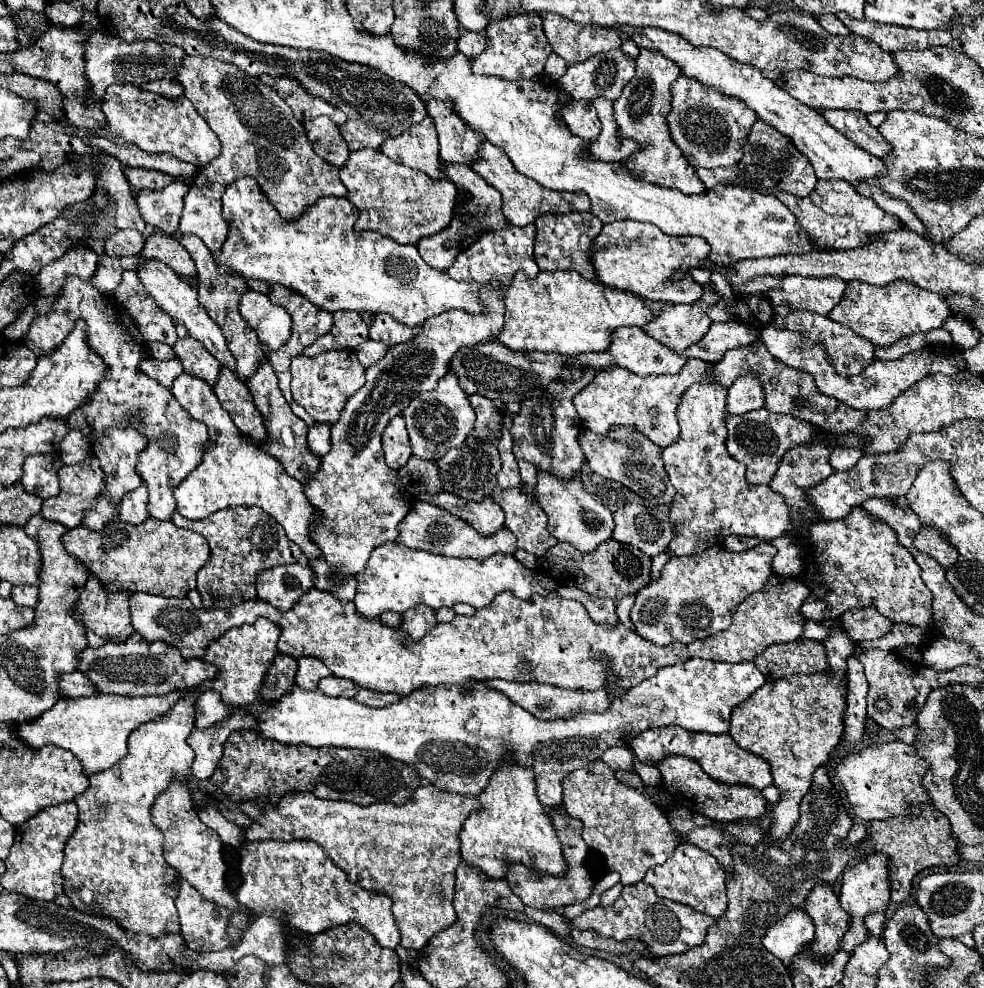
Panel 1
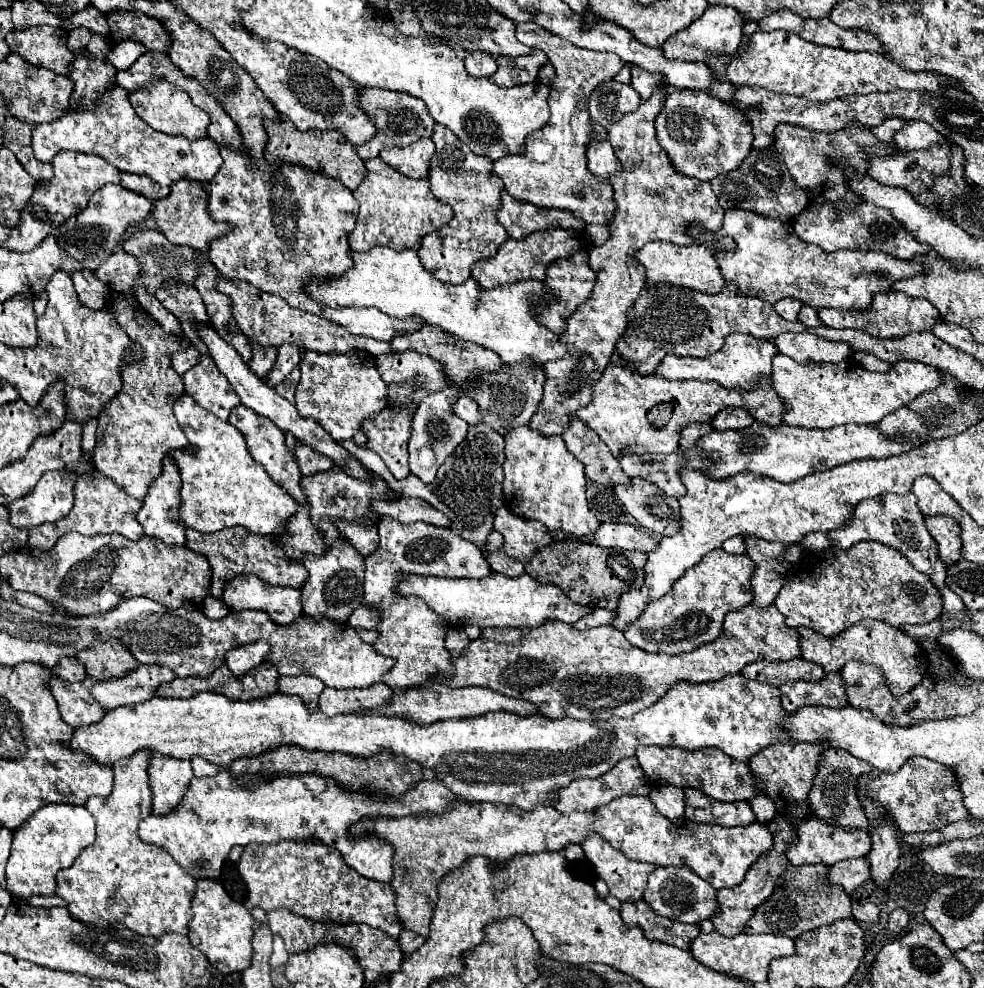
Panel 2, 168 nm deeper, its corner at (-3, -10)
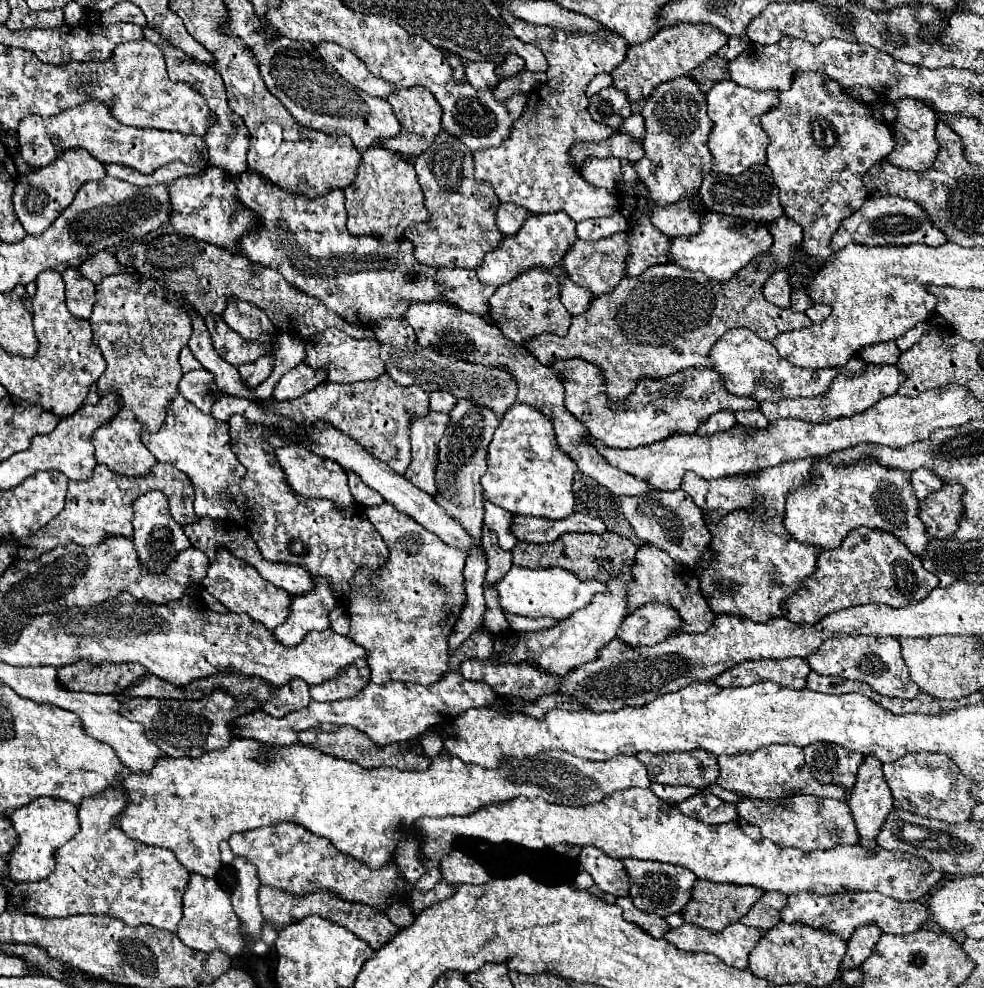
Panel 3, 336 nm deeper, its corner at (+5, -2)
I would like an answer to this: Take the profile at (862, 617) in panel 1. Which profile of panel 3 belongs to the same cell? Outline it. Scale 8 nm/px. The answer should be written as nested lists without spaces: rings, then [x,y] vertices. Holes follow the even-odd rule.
[[[844,636],[826,640],[814,654],[808,658],[808,664],[814,672],[826,676],[842,676],[848,680],[858,680],[870,684],[878,694],[912,700],[920,694],[916,682],[912,682],[908,666],[900,654],[900,642],[892,636]]]

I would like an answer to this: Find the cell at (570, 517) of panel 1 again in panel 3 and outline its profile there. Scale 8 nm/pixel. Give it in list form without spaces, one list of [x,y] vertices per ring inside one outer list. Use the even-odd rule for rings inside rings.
[[[520,402],[510,406],[494,432],[486,460],[488,468],[480,478],[480,484],[484,498],[492,504],[514,516],[522,514],[550,520],[560,520],[574,512],[576,500],[572,494],[572,476],[578,470],[576,462],[560,450],[552,420],[538,408]]]

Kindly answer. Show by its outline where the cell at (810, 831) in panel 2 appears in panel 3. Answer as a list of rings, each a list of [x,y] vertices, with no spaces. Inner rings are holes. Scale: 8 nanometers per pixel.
[[[788,796],[780,800],[750,800],[742,798],[736,802],[738,816],[752,826],[758,826],[762,836],[778,846],[800,848],[804,852],[830,850],[840,844],[858,844],[858,830],[852,822],[852,812],[848,802],[818,798],[818,796]]]

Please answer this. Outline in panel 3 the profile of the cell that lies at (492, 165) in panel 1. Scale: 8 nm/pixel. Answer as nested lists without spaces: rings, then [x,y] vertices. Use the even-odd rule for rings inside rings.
[[[500,204],[496,216],[498,216],[496,224],[498,224],[500,232],[506,234],[506,236],[512,236],[522,228],[522,224],[524,224],[524,220],[528,216],[528,210],[520,208],[516,204]]]

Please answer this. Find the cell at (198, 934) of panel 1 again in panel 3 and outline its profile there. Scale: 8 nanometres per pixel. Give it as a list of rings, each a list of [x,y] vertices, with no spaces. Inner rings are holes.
[[[190,874],[186,894],[182,898],[184,902],[184,916],[178,922],[176,934],[180,940],[198,952],[212,952],[212,950],[224,950],[228,956],[242,956],[244,952],[264,956],[268,952],[268,946],[256,938],[254,942],[248,942],[240,932],[238,916],[232,908],[230,894],[224,892],[214,878],[204,878],[200,874]]]

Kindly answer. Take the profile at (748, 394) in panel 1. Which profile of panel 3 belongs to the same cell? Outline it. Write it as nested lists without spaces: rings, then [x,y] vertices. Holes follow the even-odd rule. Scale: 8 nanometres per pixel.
[[[720,410],[716,414],[712,414],[700,428],[698,428],[698,434],[700,436],[712,436],[716,432],[724,432],[728,428],[736,426],[736,418],[734,418],[734,412],[728,412],[728,410]]]

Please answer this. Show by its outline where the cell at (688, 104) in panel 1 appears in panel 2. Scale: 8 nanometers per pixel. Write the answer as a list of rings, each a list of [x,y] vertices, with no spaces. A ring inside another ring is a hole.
[[[674,90],[672,94],[666,96],[666,104],[656,118],[656,138],[660,146],[668,152],[678,172],[706,182],[710,182],[718,174],[736,170],[752,150],[752,128],[748,126],[748,118],[744,118],[744,114],[734,110],[734,106],[724,104],[718,98],[712,98],[704,92],[692,90]]]

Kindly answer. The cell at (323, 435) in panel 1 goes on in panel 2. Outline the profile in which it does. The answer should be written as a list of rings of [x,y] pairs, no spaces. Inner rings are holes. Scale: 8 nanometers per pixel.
[[[300,446],[294,450],[294,458],[300,466],[300,472],[304,476],[316,474],[320,470],[330,470],[332,462],[328,462],[328,458],[324,458],[322,454],[316,454],[316,450],[308,450],[308,446]]]

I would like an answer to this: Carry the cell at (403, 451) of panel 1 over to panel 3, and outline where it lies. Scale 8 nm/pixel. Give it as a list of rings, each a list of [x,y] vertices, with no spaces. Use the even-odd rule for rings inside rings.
[[[382,374],[380,378],[368,380],[368,382],[352,382],[352,384],[336,384],[336,382],[324,382],[304,394],[302,398],[296,398],[292,402],[280,402],[270,398],[268,402],[252,402],[246,398],[236,396],[220,396],[216,404],[212,406],[212,418],[220,422],[228,422],[230,416],[240,414],[250,424],[264,424],[274,426],[280,418],[292,420],[296,424],[314,426],[318,422],[330,422],[340,432],[348,434],[352,440],[360,442],[368,454],[376,454],[382,462],[388,462],[388,466],[404,474],[410,466],[410,424],[412,416],[424,416],[428,412],[428,394],[420,390],[418,386],[398,386],[388,378],[388,374]]]

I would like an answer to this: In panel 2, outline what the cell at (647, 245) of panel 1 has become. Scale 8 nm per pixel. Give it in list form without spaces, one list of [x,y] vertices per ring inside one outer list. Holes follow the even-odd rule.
[[[648,242],[634,254],[634,258],[646,268],[646,290],[656,290],[658,284],[670,284],[704,294],[714,294],[720,292],[724,286],[724,278],[720,276],[718,264],[714,260],[714,250],[702,244],[676,246],[672,242]]]

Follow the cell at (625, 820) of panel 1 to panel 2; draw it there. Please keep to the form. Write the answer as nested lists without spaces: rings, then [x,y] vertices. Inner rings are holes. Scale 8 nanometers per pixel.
[[[588,834],[582,842],[582,850],[592,862],[596,874],[608,884],[610,894],[614,894],[620,902],[636,902],[642,898],[646,878],[656,866],[624,858],[620,850],[604,842],[598,834]]]

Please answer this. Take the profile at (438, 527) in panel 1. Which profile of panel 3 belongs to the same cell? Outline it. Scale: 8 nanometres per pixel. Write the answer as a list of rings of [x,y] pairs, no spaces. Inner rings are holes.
[[[390,502],[380,506],[366,506],[366,516],[380,532],[384,544],[390,548],[390,558],[380,572],[360,570],[352,584],[352,598],[348,602],[350,612],[350,638],[368,650],[368,666],[372,670],[372,682],[384,684],[390,680],[412,682],[428,686],[438,682],[448,672],[448,636],[452,634],[454,622],[458,620],[466,602],[464,592],[464,562],[466,554],[444,544],[436,534],[424,530],[416,520],[398,512]]]

